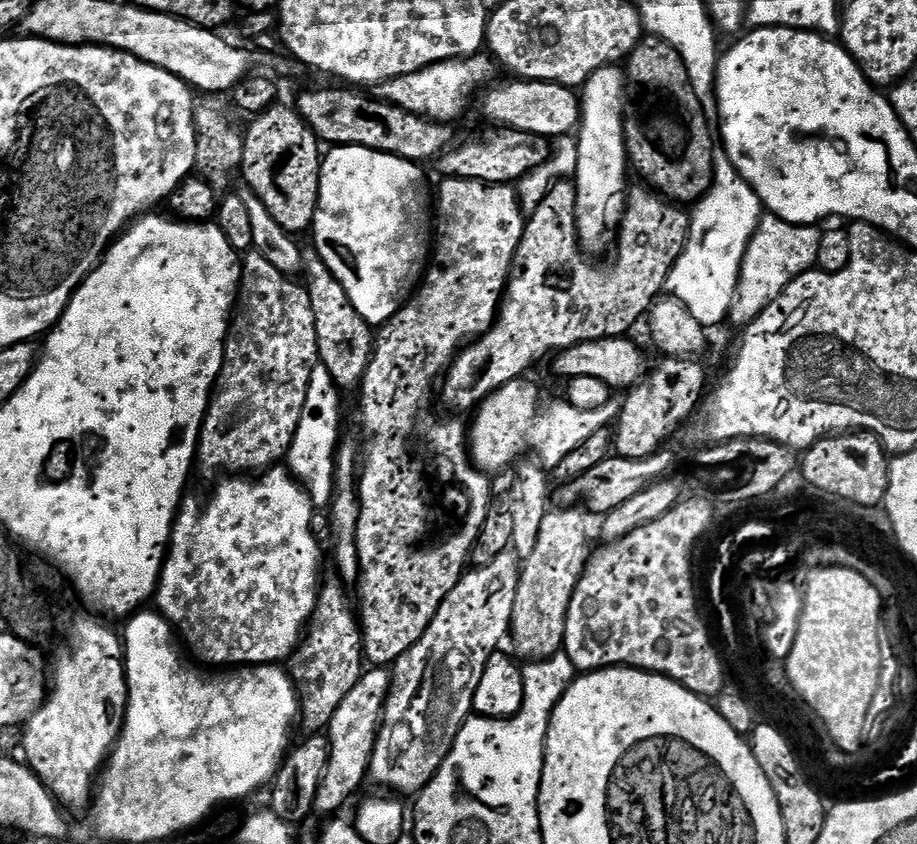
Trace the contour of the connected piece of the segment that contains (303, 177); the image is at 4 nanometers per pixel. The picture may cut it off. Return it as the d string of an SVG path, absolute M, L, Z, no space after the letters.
M277 102L272 107L260 113L251 121L252 125L246 128L244 132L244 157L240 163L242 169L242 177L244 176L243 183L254 194L258 194L258 198L262 200L262 206L266 206L266 210L270 210L270 215L278 222L278 226L282 226L282 230L291 232L293 234L301 234L300 232L307 233L312 227L314 218L316 217L316 211L318 210L318 194L320 193L320 162L322 159L322 144L317 139L315 133L312 132L310 126L307 125L296 111L295 107L291 103L283 104L283 102Z

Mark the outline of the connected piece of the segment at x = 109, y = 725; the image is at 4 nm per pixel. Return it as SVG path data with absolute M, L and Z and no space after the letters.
M95 615L76 616L68 628L72 645L56 660L56 672L50 676L50 691L36 713L23 725L24 756L33 774L52 793L56 803L68 808L87 809L94 799L94 785L105 767L108 755L124 728L124 712L128 709L128 679L124 673L124 645L112 628L107 628Z

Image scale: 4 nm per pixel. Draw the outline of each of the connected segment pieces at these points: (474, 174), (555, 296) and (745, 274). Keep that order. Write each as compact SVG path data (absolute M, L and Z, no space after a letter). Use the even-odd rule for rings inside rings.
M497 127L496 132L488 132L481 140L468 140L448 148L439 157L440 176L477 180L487 184L512 184L523 179L532 171L542 167L553 154L553 145L547 136L535 136L519 132L513 128Z
M557 182L550 188L537 209L525 219L522 242L512 263L513 273L504 290L496 323L475 342L461 347L447 369L446 381L450 391L460 396L468 396L472 392L473 405L478 406L490 393L497 392L511 380L521 379L527 373L524 371L534 367L539 360L547 361L557 352L565 352L567 348L586 342L627 337L631 333L628 331L649 315L652 305L665 291L670 270L684 249L686 212L651 188L639 187L627 189L624 216L618 229L616 257L612 264L604 265L591 264L588 261L591 259L580 246L580 236L576 232L575 183Z
M771 214L761 215L760 225L750 238L742 258L736 296L732 299L732 309L728 311L728 320L739 326L753 324L762 310L782 295L792 280L797 280L803 272L815 269L821 235L819 227L791 224Z

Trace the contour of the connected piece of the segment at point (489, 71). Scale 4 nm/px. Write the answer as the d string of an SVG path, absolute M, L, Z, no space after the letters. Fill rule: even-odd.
M488 54L466 56L459 60L444 60L440 64L424 68L421 72L388 80L379 85L378 96L380 100L401 107L412 115L423 116L433 121L456 122L456 119L467 110L472 95L493 83L492 75L495 72L498 72L498 65Z

